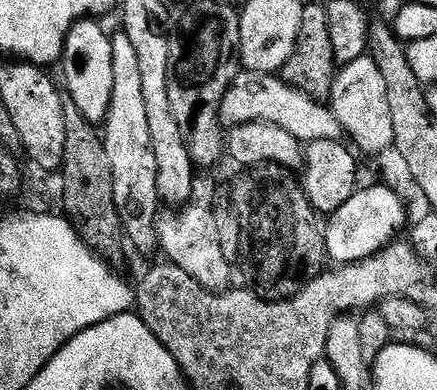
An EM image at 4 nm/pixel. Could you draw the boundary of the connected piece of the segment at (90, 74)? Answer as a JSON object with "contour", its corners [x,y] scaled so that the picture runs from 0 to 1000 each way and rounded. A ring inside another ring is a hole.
{"contour":[[[192,49],[153,90],[140,169],[144,197],[153,205],[151,241],[199,310],[227,326],[249,295],[249,269],[259,254],[259,110],[256,87],[217,49]]]}

